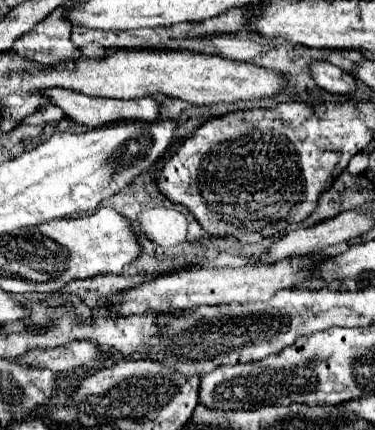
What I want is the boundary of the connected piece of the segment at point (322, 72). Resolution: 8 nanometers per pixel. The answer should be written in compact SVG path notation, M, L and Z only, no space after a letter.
M314 61L310 69L312 69L312 79L324 91L336 95L350 95L356 91L356 79L350 73L342 71L340 67L334 67L326 61Z

